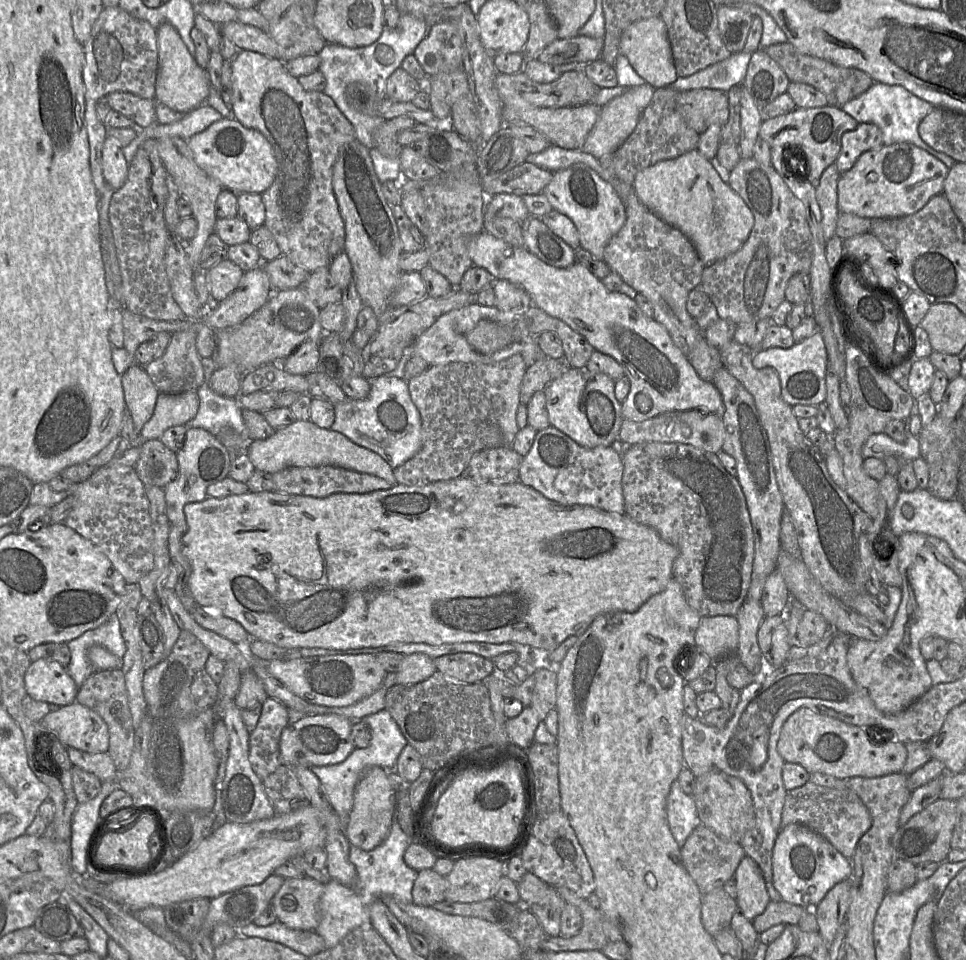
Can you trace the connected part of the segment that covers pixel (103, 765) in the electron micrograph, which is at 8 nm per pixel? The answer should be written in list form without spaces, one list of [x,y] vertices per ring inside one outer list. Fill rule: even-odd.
[[[67,748],[70,761],[74,767],[79,767],[96,775],[101,782],[118,780],[118,771],[107,752],[88,753],[76,748]]]

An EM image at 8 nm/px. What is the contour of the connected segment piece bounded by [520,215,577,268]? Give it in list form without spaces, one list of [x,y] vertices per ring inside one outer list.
[[[529,215],[520,223],[525,248],[548,265],[568,268],[576,260],[575,250],[554,234],[540,217]]]

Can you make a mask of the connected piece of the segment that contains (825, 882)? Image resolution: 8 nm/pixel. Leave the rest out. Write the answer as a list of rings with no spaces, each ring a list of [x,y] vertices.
[[[790,824],[780,829],[772,855],[773,885],[783,901],[798,906],[817,906],[837,883],[850,879],[851,859],[843,856],[829,841],[800,825]]]

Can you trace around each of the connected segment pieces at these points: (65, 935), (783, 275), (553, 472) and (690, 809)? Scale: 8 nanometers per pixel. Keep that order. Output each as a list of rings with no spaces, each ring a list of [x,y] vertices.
[[[59,899],[43,907],[32,925],[46,938],[63,942],[74,938],[82,938],[85,930],[79,923],[68,904]]]
[[[741,158],[730,171],[728,185],[744,200],[754,216],[754,225],[748,239],[735,253],[705,266],[701,288],[715,305],[720,319],[736,325],[760,319],[771,319],[776,308],[785,299],[789,279],[797,274],[809,274],[812,257],[812,236],[805,218],[805,208],[772,165],[763,165],[754,158]]]
[[[553,426],[538,431],[530,451],[520,464],[519,481],[547,499],[564,506],[591,506],[606,512],[625,514],[622,490],[622,457],[611,447],[584,448]]]
[[[677,779],[671,785],[666,812],[670,831],[678,845],[683,847],[701,820],[692,795],[683,792]]]

